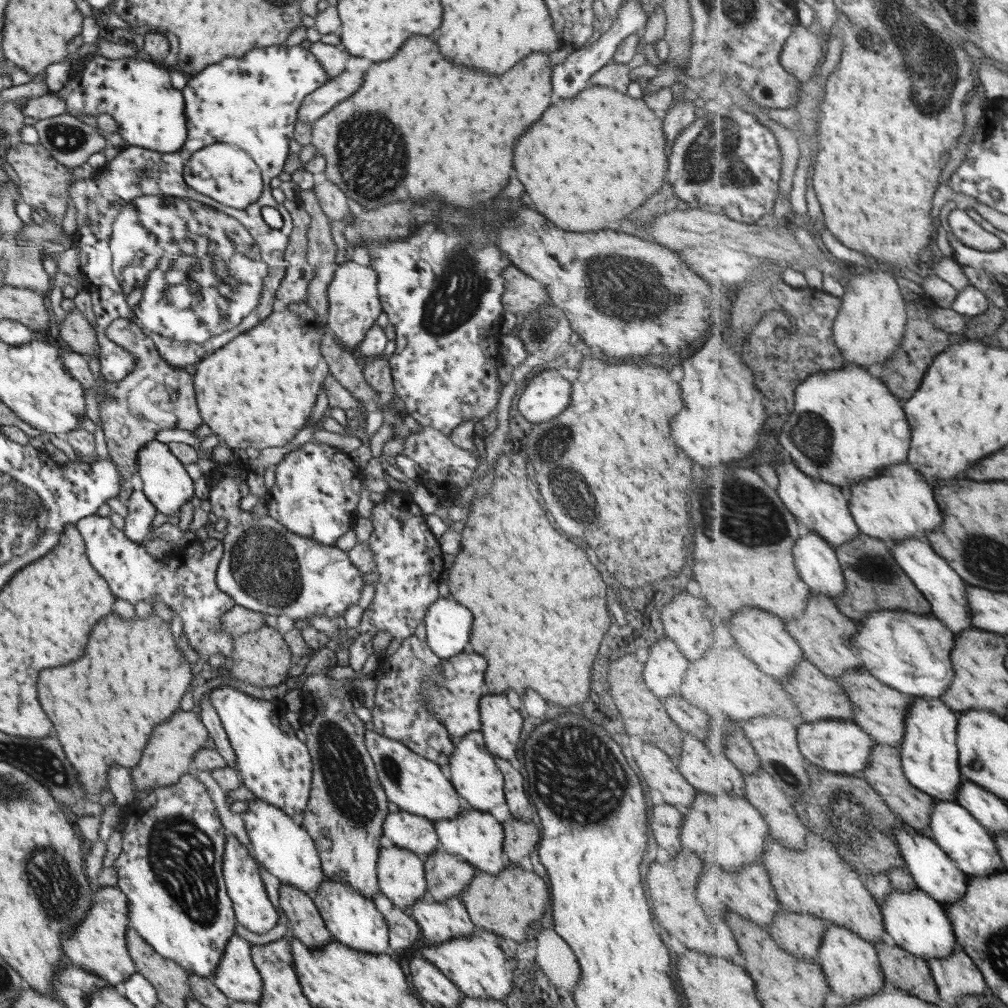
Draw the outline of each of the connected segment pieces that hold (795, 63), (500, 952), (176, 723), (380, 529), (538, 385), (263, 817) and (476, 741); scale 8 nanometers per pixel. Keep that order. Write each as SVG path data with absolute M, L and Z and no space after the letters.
M798 25L789 40L785 42L781 52L781 65L801 82L807 82L813 78L823 58L821 40L816 35L815 27L803 28Z
M476 929L473 936L449 938L441 944L424 944L416 948L423 960L432 964L465 996L476 1000L492 999L503 1003L513 991L517 972L515 942L493 932Z
M175 711L167 720L155 725L147 740L147 746L143 748L143 756L133 768L128 769L133 787L139 791L145 791L145 789L153 790L157 786L166 787L175 784L191 766L193 754L201 748L206 748L207 737L207 729L197 713Z
M391 490L385 500L374 505L369 517L371 534L366 543L373 554L379 577L373 582L374 595L370 604L362 610L356 628L359 636L347 648L348 665L355 672L361 670L365 658L371 653L373 635L378 631L401 639L414 634L425 617L427 606L439 597L437 585L444 571L438 540L427 529L422 512L408 495Z
M557 368L541 371L526 382L526 386L520 392L517 400L517 410L530 423L539 424L551 420L569 406L569 384L569 380L562 378Z
M255 798L245 803L247 808L239 815L243 818L247 837L251 841L255 862L278 878L282 884L289 884L309 895L315 892L325 876L320 867L314 842L307 831L300 827L297 819L287 816L274 806L269 806L263 800Z
M480 730L453 739L453 752L449 758L446 775L457 796L471 809L488 812L493 806L504 802L503 777L494 764L494 757L485 748Z

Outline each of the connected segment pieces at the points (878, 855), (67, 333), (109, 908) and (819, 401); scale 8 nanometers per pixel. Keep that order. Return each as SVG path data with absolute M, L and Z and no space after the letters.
M813 764L808 765L808 772L812 786L798 799L795 812L810 832L832 841L863 879L869 874L888 874L893 868L907 868L900 844L893 835L895 830L901 830L907 824L866 778L829 772Z
M78 310L66 312L64 319L57 324L58 335L77 354L93 356L99 353L96 332Z
M97 887L93 889L93 906L85 912L85 918L73 932L61 934L66 965L78 967L87 973L105 980L110 986L123 983L136 973L133 961L125 946L125 928L128 927L127 901L117 887Z
M846 363L841 370L821 372L819 375L813 376L812 379L805 380L803 384L800 384L800 386L796 388L796 407L780 432L779 442L790 453L791 458L795 460L797 466L803 470L807 477L833 484L848 494L851 488L856 487L861 482L879 476L881 470L885 470L885 468L889 468L889 466L895 466L895 464L901 464L901 462L907 462L909 448L911 448L911 426L909 426L909 422L907 422L905 410L903 410L903 406L901 406L899 400L900 398L892 392L880 377L872 374L872 369L857 366L857 364Z

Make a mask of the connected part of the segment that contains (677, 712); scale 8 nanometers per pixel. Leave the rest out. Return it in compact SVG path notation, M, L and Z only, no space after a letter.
M673 696L673 698L667 698L667 700L662 700L665 702L665 710L667 710L667 716L673 720L673 722L693 735L697 740L702 742L707 742L707 730L709 730L709 724L707 724L707 716L689 706L683 698L679 696Z

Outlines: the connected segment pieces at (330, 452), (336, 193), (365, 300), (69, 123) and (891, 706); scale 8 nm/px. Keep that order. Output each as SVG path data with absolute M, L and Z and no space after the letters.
M319 442L304 443L275 465L274 474L275 483L267 492L264 506L280 526L323 545L335 545L336 538L351 528L361 470L347 454Z
M327 178L319 184L313 184L313 194L317 199L323 214L329 218L329 220L345 220L349 217L349 208L347 207L347 200L345 194L335 186L331 184Z
M350 260L336 265L331 274L326 286L328 309L324 319L327 331L331 332L343 348L353 351L363 340L369 326L374 324L375 319L382 312L376 284L376 273L370 266L362 266Z
M63 113L52 118L36 120L34 126L39 137L38 144L59 163L65 167L79 167L91 154L102 152L107 146L106 140L95 128L83 123L77 117Z
M866 670L845 672L839 681L844 685L845 691L852 700L853 708L856 709L855 722L861 725L878 744L901 747L905 738L907 714L912 710L915 698L891 688L888 684L883 684Z

